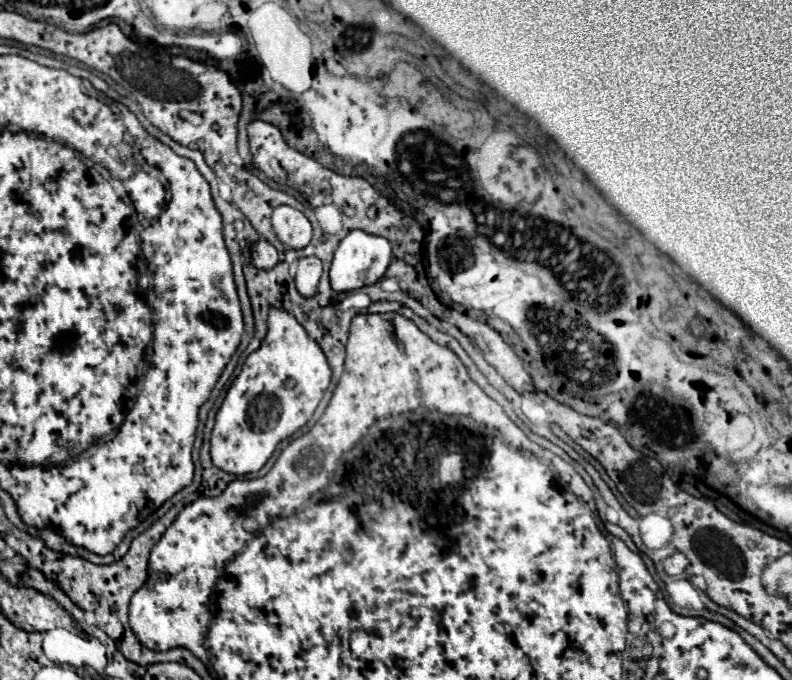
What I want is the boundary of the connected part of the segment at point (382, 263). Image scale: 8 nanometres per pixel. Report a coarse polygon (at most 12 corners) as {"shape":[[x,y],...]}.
{"shape":[[351,230],[331,262],[331,288],[351,292],[383,278],[391,244]]}

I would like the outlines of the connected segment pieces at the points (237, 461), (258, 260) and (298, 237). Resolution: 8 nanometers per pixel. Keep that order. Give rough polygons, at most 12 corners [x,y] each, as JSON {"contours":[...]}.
{"contours":[[[271,308],[227,390],[213,464],[261,470],[331,382],[293,314]],[[267,240],[251,246],[251,262],[263,270],[279,260],[275,246]],[[293,206],[273,212],[277,238],[291,248],[305,248],[313,228]]]}

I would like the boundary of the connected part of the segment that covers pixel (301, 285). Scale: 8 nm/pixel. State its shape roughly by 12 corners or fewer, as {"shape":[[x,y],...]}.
{"shape":[[301,258],[295,284],[301,296],[313,296],[321,278],[321,260]]}

